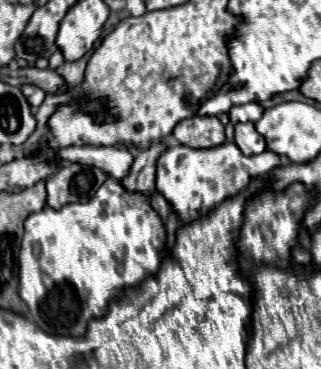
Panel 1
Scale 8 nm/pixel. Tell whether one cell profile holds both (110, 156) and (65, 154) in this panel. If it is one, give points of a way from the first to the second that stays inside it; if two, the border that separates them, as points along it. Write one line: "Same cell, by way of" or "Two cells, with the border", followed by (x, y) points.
Same cell, by way of (88, 152)

